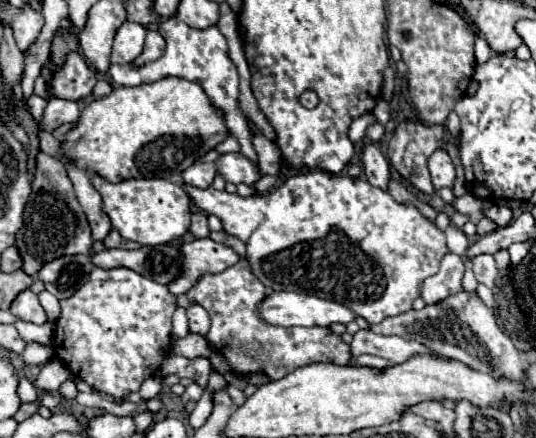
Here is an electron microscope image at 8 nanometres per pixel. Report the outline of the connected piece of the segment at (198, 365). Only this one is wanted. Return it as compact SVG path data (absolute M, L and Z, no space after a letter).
M171 353L163 359L163 365L159 367L159 375L169 375L169 373L175 373L179 377L189 377L197 385L205 387L209 373L211 373L211 365L209 365L209 359L205 359L205 357L187 359L187 357L179 357L179 355Z

